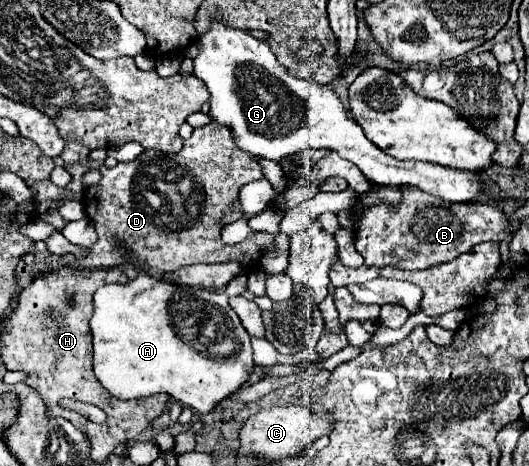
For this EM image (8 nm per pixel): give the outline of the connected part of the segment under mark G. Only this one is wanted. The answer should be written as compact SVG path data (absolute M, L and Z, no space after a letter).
M220 20L212 22L212 28L202 34L200 38L200 52L194 58L194 76L204 80L210 92L210 116L214 122L228 126L232 132L232 138L238 148L244 152L252 152L252 156L268 158L268 160L280 160L284 156L302 152L302 150L336 150L344 160L354 162L366 180L374 186L414 186L420 188L432 196L440 196L442 200L448 202L458 202L458 204L470 204L470 202L482 202L486 200L482 180L478 178L476 172L464 172L464 170L454 170L446 166L438 166L432 162L420 162L420 160L396 160L382 152L378 146L374 146L362 132L362 128L348 116L344 110L338 94L322 84L304 80L304 78L292 78L286 68L278 64L274 58L270 46L264 40L252 38L250 34L230 28L222 24Z

